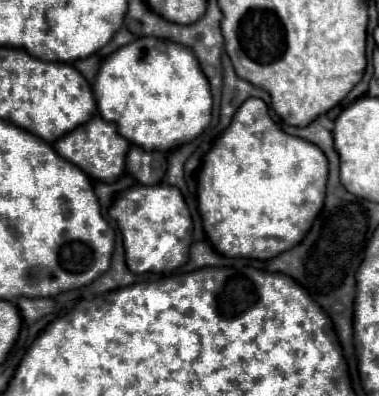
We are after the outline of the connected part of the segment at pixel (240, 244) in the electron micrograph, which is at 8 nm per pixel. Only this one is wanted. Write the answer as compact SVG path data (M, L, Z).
M248 98L236 110L230 126L214 142L204 156L198 174L198 210L202 226L210 238L214 250L228 258L256 258L270 260L290 248L294 248L310 230L318 216L326 194L328 162L324 152L316 144L284 134L274 122L270 124L268 106L260 98Z

